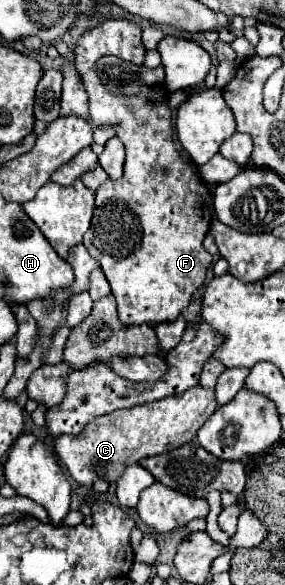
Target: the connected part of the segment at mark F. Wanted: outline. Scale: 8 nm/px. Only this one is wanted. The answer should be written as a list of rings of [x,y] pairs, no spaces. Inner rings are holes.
[[[106,20],[78,40],[74,54],[76,70],[90,96],[92,120],[112,124],[116,136],[126,144],[124,176],[120,182],[108,180],[96,190],[96,210],[90,230],[84,234],[84,246],[100,262],[124,326],[174,322],[202,286],[212,262],[212,254],[202,246],[214,218],[210,188],[198,176],[198,168],[190,160],[184,162],[174,146],[172,116],[166,108],[168,96],[162,86],[144,88],[140,96],[118,98],[100,84],[96,60],[104,54],[142,64],[146,50],[136,24],[128,20]]]

